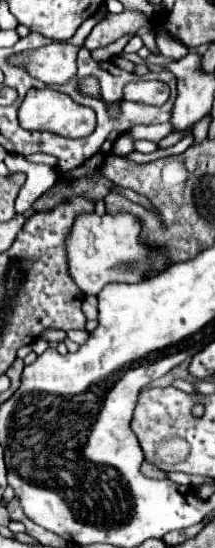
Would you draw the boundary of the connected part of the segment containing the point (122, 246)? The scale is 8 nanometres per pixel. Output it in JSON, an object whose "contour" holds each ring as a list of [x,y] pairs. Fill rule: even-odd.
{"contour":[[[80,213],[68,233],[66,253],[68,275],[84,295],[98,295],[108,283],[142,283],[174,263],[162,247],[142,243],[142,221],[132,213]]]}

